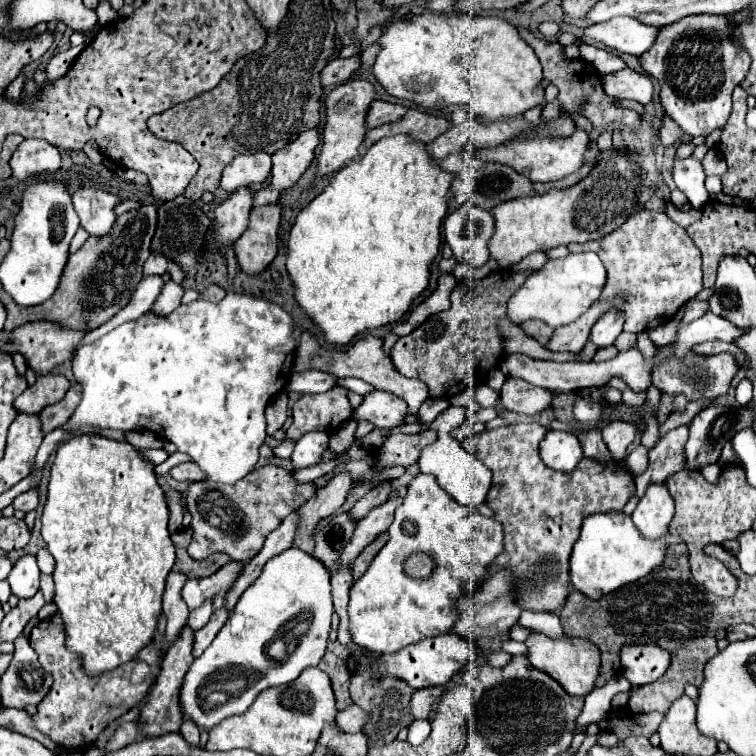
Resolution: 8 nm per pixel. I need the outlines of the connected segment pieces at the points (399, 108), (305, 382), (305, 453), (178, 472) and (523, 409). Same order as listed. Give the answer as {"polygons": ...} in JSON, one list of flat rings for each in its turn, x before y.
{"polygons":[[[372,102,368,112,366,112,366,120,364,120,364,126,368,130,376,128,376,126,382,126,382,124,388,124,388,122,394,122,394,120,400,120,400,116,404,116,408,108,404,104,388,104,388,102]],[[302,372,302,374,292,374,288,384,286,384,286,392,308,392,308,394,322,394,328,392,330,388,338,386,338,378,332,374,324,374,324,372]],[[308,432,296,440,292,452,292,464,296,470,308,468,320,462,322,452,328,448,328,434,326,432]],[[186,462,186,464,178,464,170,470,170,476,174,480,186,480,186,482,198,482,204,480,204,472,200,472,200,468,196,468,194,462]],[[506,378,500,390,500,398,506,410,530,414,530,416,544,412,552,402,550,390,532,386,520,378]]]}

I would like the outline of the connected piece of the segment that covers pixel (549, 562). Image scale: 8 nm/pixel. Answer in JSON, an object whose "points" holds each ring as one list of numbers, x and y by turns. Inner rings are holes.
{"points":[[512,424,512,426,502,426,494,430,484,430,480,434,472,434,462,442,462,448,492,472,492,486,486,496,486,504,492,510,492,518,504,528,504,550,492,562,490,574,502,568,508,568,512,572,512,580,516,580,514,598,520,608,532,612,558,612,568,598,568,590,570,590,568,558,574,542,580,536,580,526,584,518,598,512,622,510,626,502,634,496,636,486,634,486,634,478,618,462,604,464,592,458,582,458,572,472,556,472,546,482,546,472,550,472,550,468,540,460,538,454,538,444,544,438,544,434,546,430,540,424]]}

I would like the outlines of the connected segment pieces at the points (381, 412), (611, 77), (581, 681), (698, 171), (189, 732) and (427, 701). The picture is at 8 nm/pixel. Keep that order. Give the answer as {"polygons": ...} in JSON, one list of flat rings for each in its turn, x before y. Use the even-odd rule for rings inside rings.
{"polygons":[[[374,390,372,394,364,396,362,406,354,410,354,418,368,420,376,428,396,428,404,424,406,414,408,406,404,404,402,398,380,390]],[[622,68,618,72,602,76,604,92,612,98,628,98,640,104,652,102,652,82,646,74,634,72,630,68]],[[530,632,530,636,526,638,526,648,528,648,526,658,530,660,530,664,552,676,556,682,560,682,560,686,570,696,584,698,588,692,594,690,594,682,600,672,600,650,592,642,584,638,568,638,568,636,548,638,546,634]],[[688,156,684,160,674,160,672,176,674,176,676,186,688,196,688,200,694,208,702,208,708,202,710,196,704,188,706,174,704,174,702,162,698,158]],[[186,720,186,722,182,724,180,734,184,736,184,740,186,740,190,746,198,746,198,740,200,740,200,730,198,730,196,726,192,726,192,724,190,724,190,720]],[[436,686,436,688,422,688,422,690,416,690,410,698,410,716,414,720,422,720,422,718,428,718,430,716,430,710,432,710,432,704,440,698,442,694,442,688]]]}

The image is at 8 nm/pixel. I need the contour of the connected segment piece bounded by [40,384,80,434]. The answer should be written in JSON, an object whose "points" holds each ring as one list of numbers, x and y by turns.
{"points":[[76,384,72,390,66,392,66,396,64,396,64,400,60,404,52,404,50,408,44,408,44,412,40,412,42,432,48,434,54,428,66,424,68,418,72,416,72,412,76,410,78,402,80,402,80,386]]}

